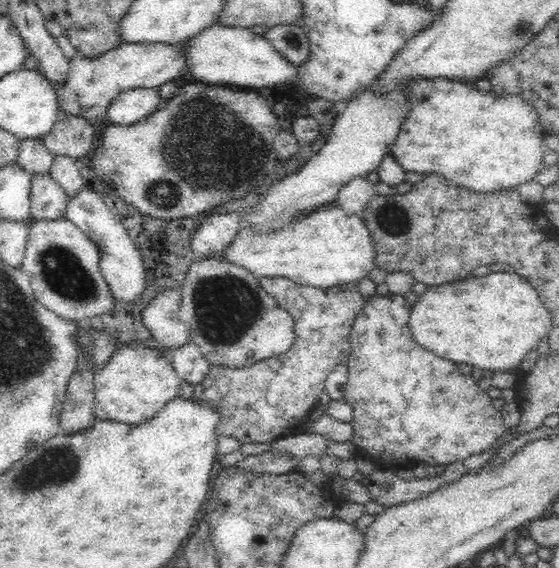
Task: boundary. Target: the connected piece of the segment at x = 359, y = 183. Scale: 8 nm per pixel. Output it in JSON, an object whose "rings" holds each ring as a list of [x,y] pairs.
{"rings":[[[366,177],[352,178],[340,188],[334,204],[340,206],[346,215],[358,214],[377,196],[374,186]]]}

